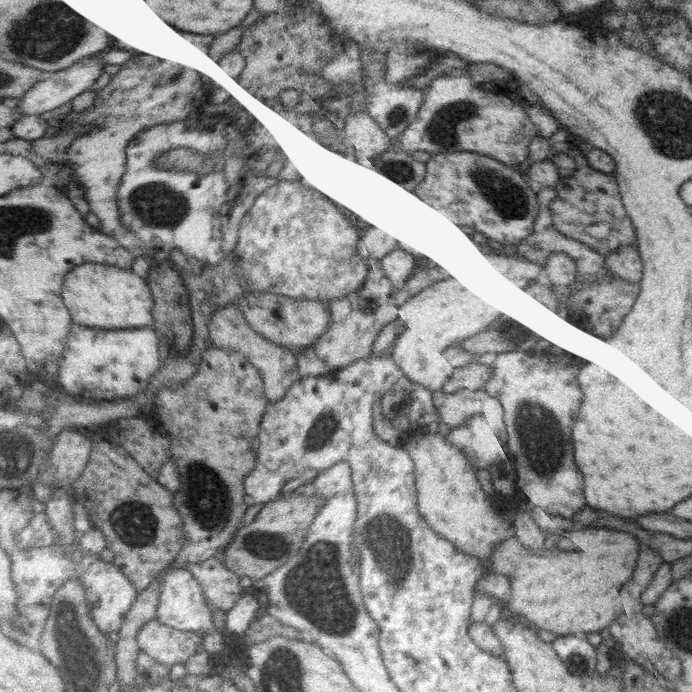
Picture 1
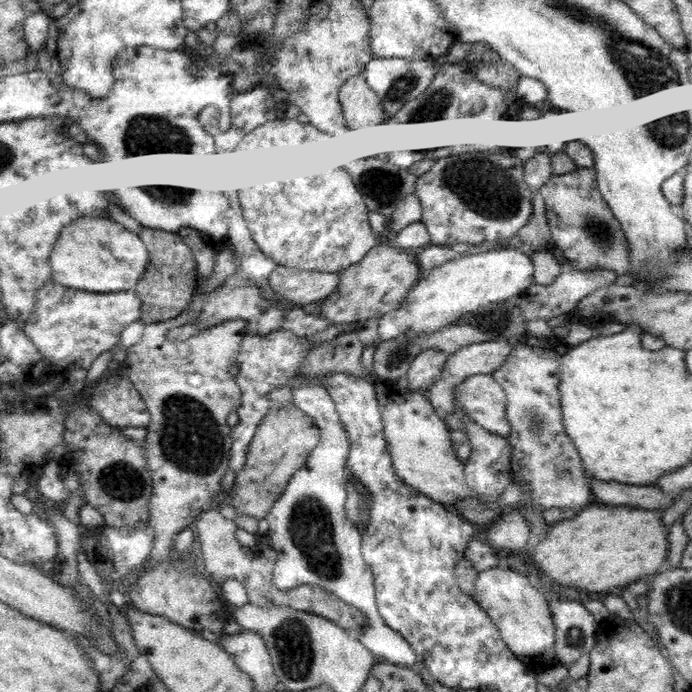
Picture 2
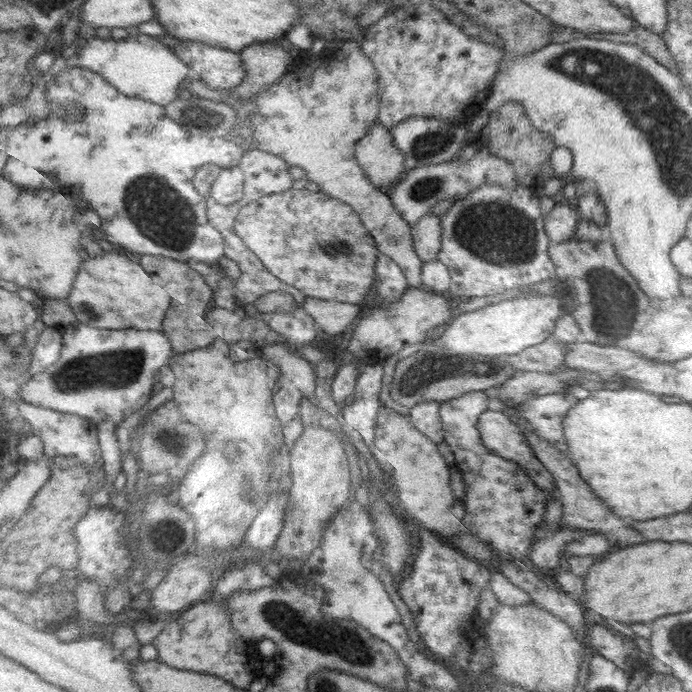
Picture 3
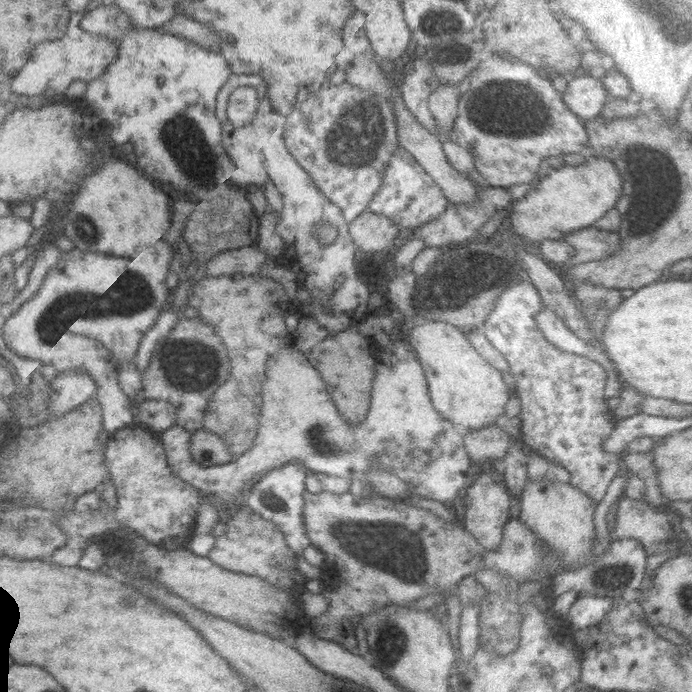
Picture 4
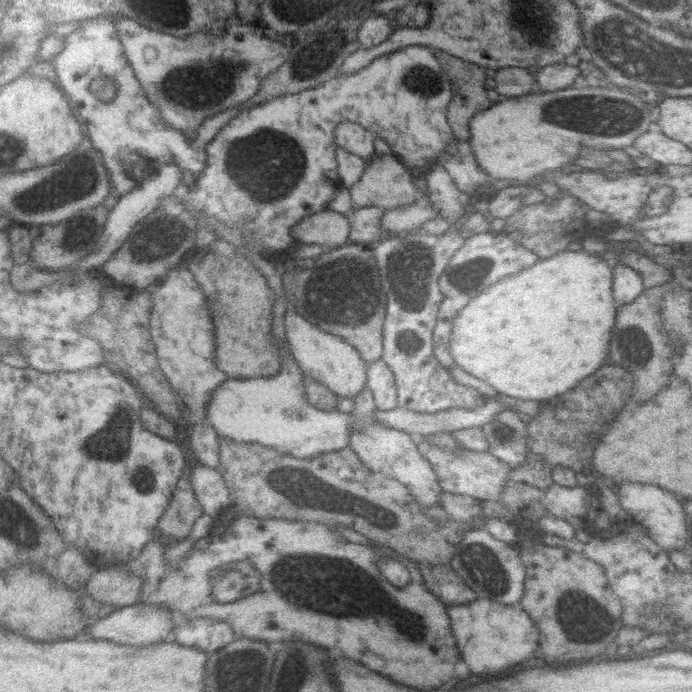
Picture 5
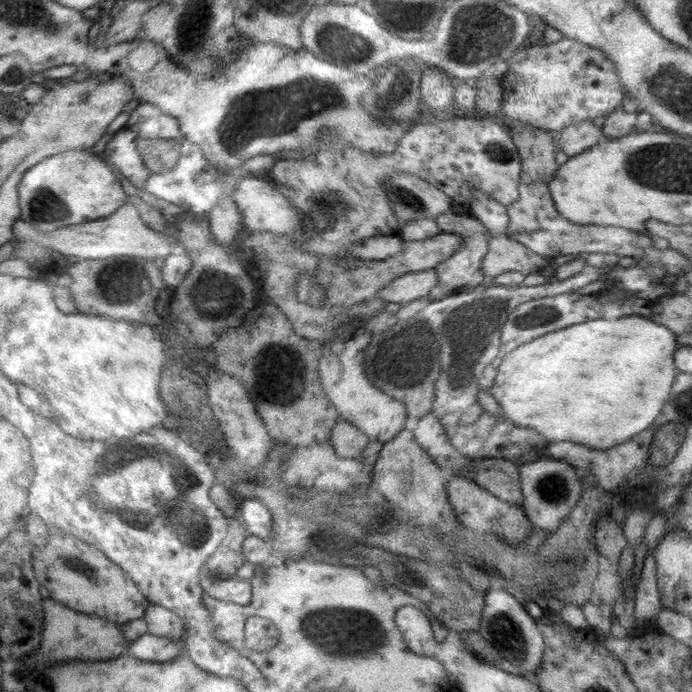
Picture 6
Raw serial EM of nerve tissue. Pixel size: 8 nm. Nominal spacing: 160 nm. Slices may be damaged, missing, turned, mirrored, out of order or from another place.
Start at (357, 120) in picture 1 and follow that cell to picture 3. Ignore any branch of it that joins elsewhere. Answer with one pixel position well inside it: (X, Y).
(375, 153)

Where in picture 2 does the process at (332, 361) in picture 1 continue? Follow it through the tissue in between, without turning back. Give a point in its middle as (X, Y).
(378, 283)

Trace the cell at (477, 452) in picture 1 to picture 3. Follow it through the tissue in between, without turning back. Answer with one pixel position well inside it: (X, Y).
(500, 434)

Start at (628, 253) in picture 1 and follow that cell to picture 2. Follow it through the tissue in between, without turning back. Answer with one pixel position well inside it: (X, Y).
(543, 302)

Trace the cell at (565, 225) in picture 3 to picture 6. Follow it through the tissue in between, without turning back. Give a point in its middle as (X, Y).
(575, 139)

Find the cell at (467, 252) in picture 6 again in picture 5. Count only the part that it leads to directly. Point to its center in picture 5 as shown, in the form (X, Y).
(366, 230)

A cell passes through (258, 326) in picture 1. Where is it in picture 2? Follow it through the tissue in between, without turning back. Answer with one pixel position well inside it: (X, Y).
(295, 287)

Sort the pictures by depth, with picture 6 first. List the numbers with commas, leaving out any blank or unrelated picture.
6, 5, 4, 3, 2, 1

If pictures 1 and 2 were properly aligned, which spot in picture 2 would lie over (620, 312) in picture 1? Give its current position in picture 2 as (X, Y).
(601, 313)

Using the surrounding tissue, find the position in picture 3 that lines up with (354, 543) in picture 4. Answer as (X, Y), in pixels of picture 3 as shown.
(308, 635)

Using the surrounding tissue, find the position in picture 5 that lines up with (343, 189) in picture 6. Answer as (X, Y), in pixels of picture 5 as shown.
(283, 140)

